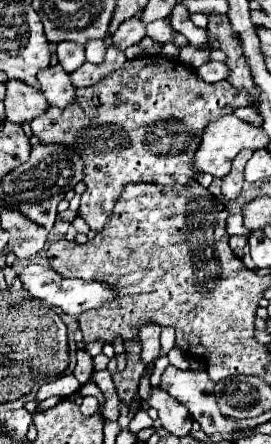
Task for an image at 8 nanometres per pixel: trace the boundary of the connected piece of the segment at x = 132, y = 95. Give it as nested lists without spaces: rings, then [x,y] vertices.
[[[143,55],[105,75],[99,83],[77,89],[77,103],[65,109],[51,107],[33,119],[31,131],[41,143],[65,143],[85,155],[87,191],[81,195],[77,215],[91,231],[99,233],[125,185],[187,185],[195,181],[199,171],[193,163],[203,129],[211,121],[253,103],[255,97],[249,91],[237,89],[229,81],[205,83],[195,69],[187,69],[179,59]]]

